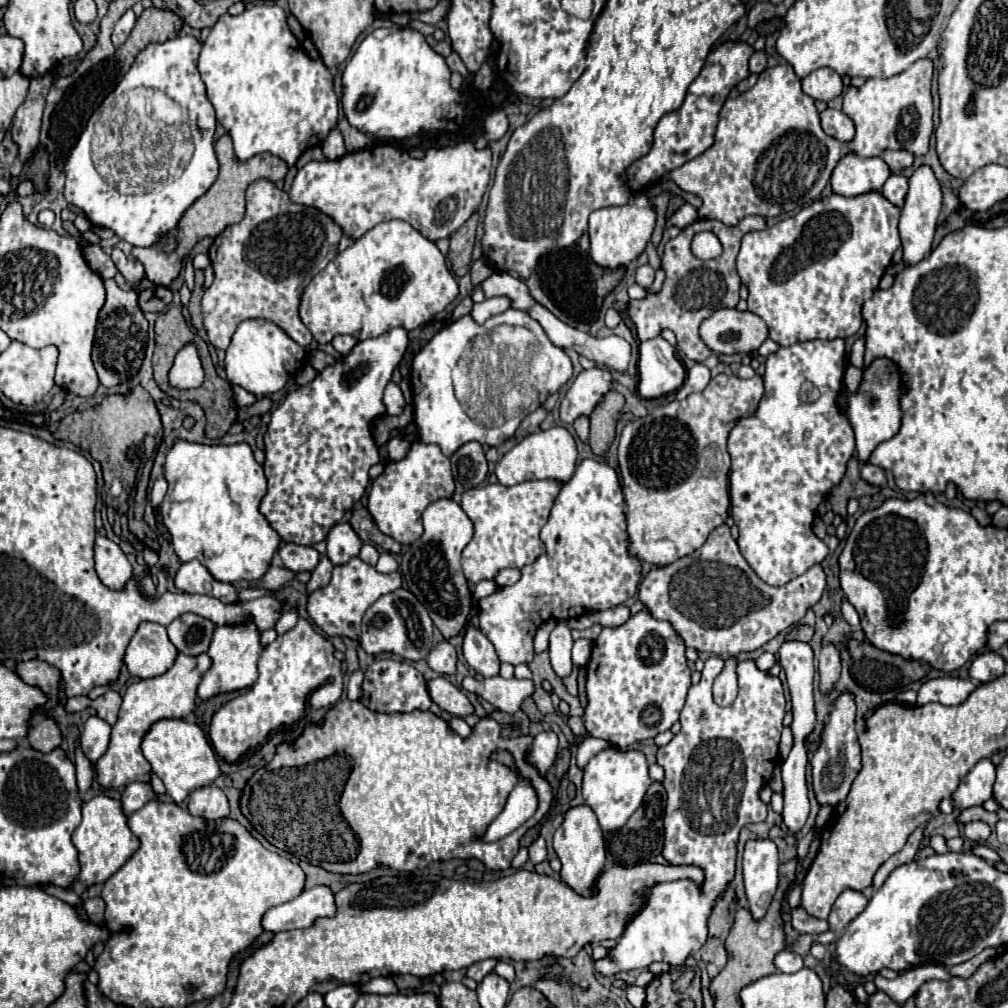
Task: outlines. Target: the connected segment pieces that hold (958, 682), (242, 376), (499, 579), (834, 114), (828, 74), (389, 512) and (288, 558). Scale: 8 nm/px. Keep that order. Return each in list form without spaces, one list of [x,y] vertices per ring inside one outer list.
[[[944,676],[944,678],[934,678],[934,680],[926,680],[918,692],[918,706],[928,704],[928,702],[940,702],[946,706],[952,704],[960,704],[966,700],[966,696],[974,690],[976,686],[970,680],[962,680],[962,678],[952,678],[952,676]]]
[[[244,320],[226,350],[226,376],[230,384],[238,384],[256,396],[270,396],[284,388],[288,378],[292,378],[306,362],[306,348],[298,346],[280,326],[270,320]]]
[[[502,568],[502,570],[496,574],[494,582],[496,582],[498,586],[510,586],[510,584],[514,584],[518,578],[520,578],[520,570],[516,570],[516,568]]]
[[[832,108],[824,110],[824,112],[820,114],[820,122],[822,122],[824,132],[826,132],[828,136],[840,140],[842,144],[850,142],[850,140],[854,138],[854,134],[856,134],[854,122],[852,122],[844,112],[840,112],[840,110],[832,110]]]
[[[818,68],[802,80],[804,94],[812,96],[814,100],[830,102],[832,98],[842,94],[842,78],[830,68]]]
[[[414,440],[410,452],[400,462],[388,462],[384,472],[372,482],[368,496],[368,510],[386,536],[400,544],[412,544],[422,536],[422,512],[428,504],[440,498],[452,498],[456,490],[450,458],[444,456],[438,446]]]
[[[284,544],[278,550],[278,554],[280,554],[284,568],[288,568],[292,572],[304,572],[304,570],[310,572],[320,560],[320,554],[314,548],[298,546],[298,544]]]

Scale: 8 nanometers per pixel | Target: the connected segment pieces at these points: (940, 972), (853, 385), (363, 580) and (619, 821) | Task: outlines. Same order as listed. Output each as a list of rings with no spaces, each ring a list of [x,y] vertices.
[[[926,964],[926,966],[916,966],[912,970],[900,972],[898,978],[894,980],[886,980],[880,974],[874,976],[874,984],[878,990],[884,990],[886,994],[890,994],[890,998],[894,998],[894,1002],[902,1004],[906,1002],[906,998],[910,998],[924,982],[928,980],[950,980],[952,976],[948,974],[948,970],[944,966],[936,966],[936,964]]]
[[[848,366],[846,374],[844,374],[844,384],[846,384],[848,392],[856,394],[860,390],[860,382],[862,382],[862,370],[858,370],[854,366]]]
[[[352,558],[342,566],[334,566],[332,580],[308,596],[308,614],[318,628],[328,636],[340,636],[350,640],[360,640],[360,622],[364,612],[384,594],[390,594],[402,586],[400,572],[380,574],[374,566]]]
[[[606,748],[598,752],[582,772],[582,796],[584,802],[596,812],[602,830],[618,830],[642,804],[652,780],[648,776],[648,762],[640,750]]]

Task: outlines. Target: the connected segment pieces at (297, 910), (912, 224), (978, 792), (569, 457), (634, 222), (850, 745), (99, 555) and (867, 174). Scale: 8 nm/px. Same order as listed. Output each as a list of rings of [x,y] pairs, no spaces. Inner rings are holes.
[[[314,886],[310,890],[304,890],[290,902],[270,908],[262,918],[262,926],[268,932],[310,928],[318,918],[334,914],[336,914],[334,892],[328,886]]]
[[[928,164],[918,166],[908,182],[910,182],[910,190],[906,194],[906,202],[900,214],[900,238],[904,246],[904,262],[916,264],[930,252],[934,230],[936,230],[936,220],[942,210],[942,188]]]
[[[990,758],[980,760],[960,782],[958,790],[954,792],[954,804],[956,808],[968,808],[968,806],[980,806],[984,800],[992,798],[992,786],[996,780],[996,766]]]
[[[556,426],[550,430],[538,430],[526,436],[520,444],[516,444],[510,452],[506,452],[500,458],[494,474],[504,486],[514,486],[524,480],[544,480],[544,478],[568,482],[576,470],[576,458],[578,456],[576,456],[576,444],[574,444],[572,434],[566,428]]]
[[[644,192],[632,194],[630,202],[626,206],[610,206],[610,208],[600,208],[590,214],[590,256],[592,260],[602,266],[602,268],[620,268],[630,264],[632,260],[638,258],[638,254],[644,252],[646,242],[652,236],[656,222],[656,214],[650,208],[650,202]]]
[[[842,694],[834,704],[830,722],[824,726],[822,744],[810,762],[812,764],[812,786],[814,786],[814,794],[820,806],[836,806],[842,800],[846,800],[852,788],[852,782],[862,768],[860,744],[858,744],[858,736],[854,730],[854,714],[856,714],[854,698],[850,694]]]
[[[100,533],[95,536],[94,560],[98,578],[104,586],[112,590],[124,590],[128,580],[132,580],[134,576],[134,568],[128,562],[126,554],[120,550],[120,546]]]
[[[846,152],[836,164],[830,186],[840,196],[858,196],[870,190],[880,190],[890,176],[890,168],[882,158],[862,158]]]

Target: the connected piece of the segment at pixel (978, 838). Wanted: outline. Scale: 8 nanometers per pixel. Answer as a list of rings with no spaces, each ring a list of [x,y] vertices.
[[[968,822],[964,826],[964,834],[972,842],[984,842],[990,836],[990,832],[992,832],[992,828],[984,822]]]

